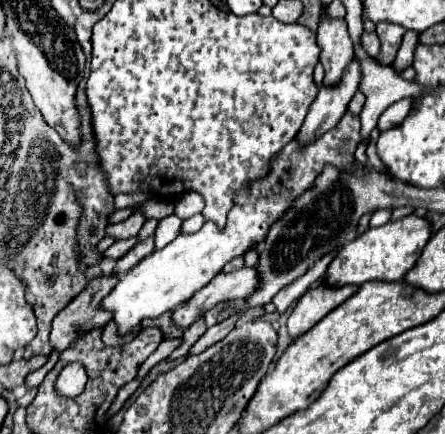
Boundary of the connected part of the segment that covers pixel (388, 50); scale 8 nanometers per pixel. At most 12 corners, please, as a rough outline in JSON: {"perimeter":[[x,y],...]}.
{"perimeter":[[378,22],[378,64],[392,64],[406,28]]}

